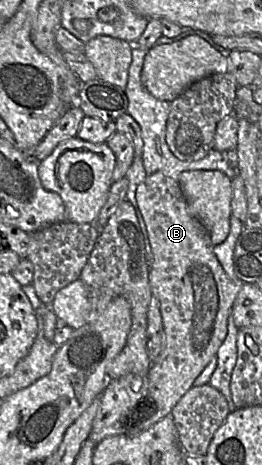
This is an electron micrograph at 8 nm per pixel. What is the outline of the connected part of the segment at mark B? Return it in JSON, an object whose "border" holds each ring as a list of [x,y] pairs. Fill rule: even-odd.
{"border":[[[157,171],[147,175],[137,187],[136,202],[144,220],[148,238],[145,238],[146,260],[150,268],[149,284],[151,293],[160,304],[165,333],[165,346],[159,357],[151,364],[148,372],[148,395],[140,409],[140,417],[134,411],[128,420],[127,435],[136,436],[169,415],[180,398],[193,386],[211,358],[216,355],[227,335],[228,317],[234,300],[243,282],[230,279],[213,252],[214,245],[203,224],[189,211],[178,181]]]}

